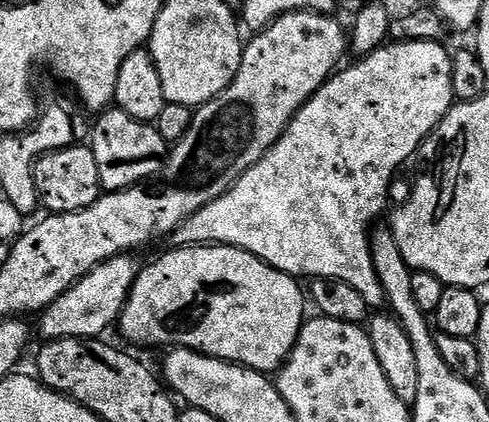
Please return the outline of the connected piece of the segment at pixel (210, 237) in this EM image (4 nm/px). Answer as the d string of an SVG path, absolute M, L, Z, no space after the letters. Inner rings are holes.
M403 40L400 42L389 42L380 48L376 48L369 56L362 56L350 68L342 67L336 74L330 76L323 87L318 90L313 97L307 101L298 112L293 115L292 122L286 126L285 132L278 140L275 141L273 147L269 152L256 164L254 168L249 168L241 175L240 178L233 184L232 188L228 188L223 195L215 198L215 202L211 202L207 206L203 206L203 210L199 210L195 214L191 214L191 218L184 220L180 226L174 230L171 237L171 244L173 248L188 248L190 246L228 246L231 248L242 248L245 252L249 252L252 256L257 256L265 264L270 264L272 268L277 268L281 272L286 272L288 276L294 278L302 278L301 276L309 276L308 278L331 278L332 280L342 280L351 286L355 286L355 290L359 290L359 294L363 294L363 298L368 302L370 309L381 310L386 307L385 291L379 282L379 274L375 274L375 262L371 262L371 246L369 245L369 234L373 231L373 225L382 219L381 216L385 212L385 203L389 200L389 183L393 180L393 175L397 172L397 167L424 142L428 136L436 129L437 125L441 123L441 119L448 114L449 109L453 107L455 101L453 98L453 91L451 90L451 66L453 65L453 58L450 49L445 49L443 43L436 40Z

